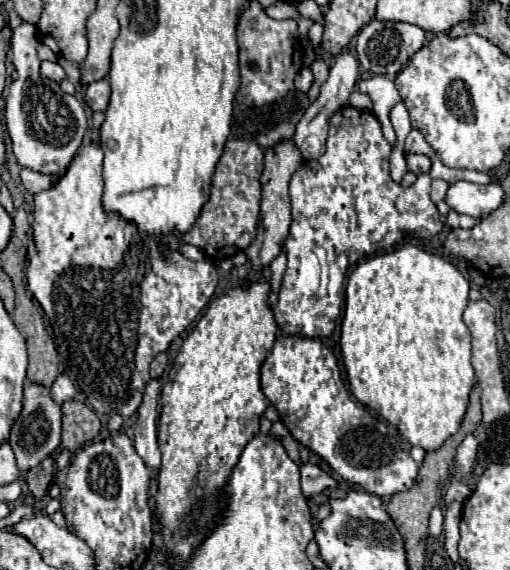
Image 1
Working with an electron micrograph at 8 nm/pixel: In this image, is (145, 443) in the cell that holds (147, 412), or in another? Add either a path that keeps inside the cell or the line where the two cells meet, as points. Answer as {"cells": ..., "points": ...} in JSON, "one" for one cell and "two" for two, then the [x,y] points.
{"cells":"one","points":[[150,419]]}

